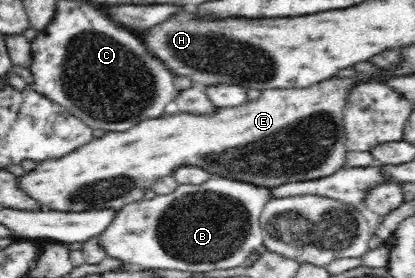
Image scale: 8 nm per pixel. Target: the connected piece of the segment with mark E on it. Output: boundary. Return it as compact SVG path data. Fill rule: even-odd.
M362 74L358 78L346 77L339 79L339 76L326 79L325 81L311 85L311 87L304 88L289 88L289 89L268 89L263 90L260 96L255 100L249 100L238 107L223 107L217 108L214 113L208 115L195 115L181 112L178 115L165 115L161 118L147 119L134 127L127 129L127 131L119 132L105 132L101 137L93 138L89 143L78 147L75 151L64 155L59 159L48 159L42 162L37 162L37 168L24 177L18 179L20 189L22 189L29 197L36 199L46 209L65 212L81 212L98 209L115 209L120 210L128 203L139 201L142 199L142 193L151 189L155 181L165 176L171 176L172 173L181 166L195 166L209 172L213 176L221 176L227 179L239 180L245 179L245 183L257 184L259 187L279 187L281 183L295 183L301 180L312 180L329 177L337 173L341 168L348 167L346 156L349 152L346 146L346 129L344 124L344 108L346 104L349 89L353 87L353 83L359 81L369 81L369 76Z

